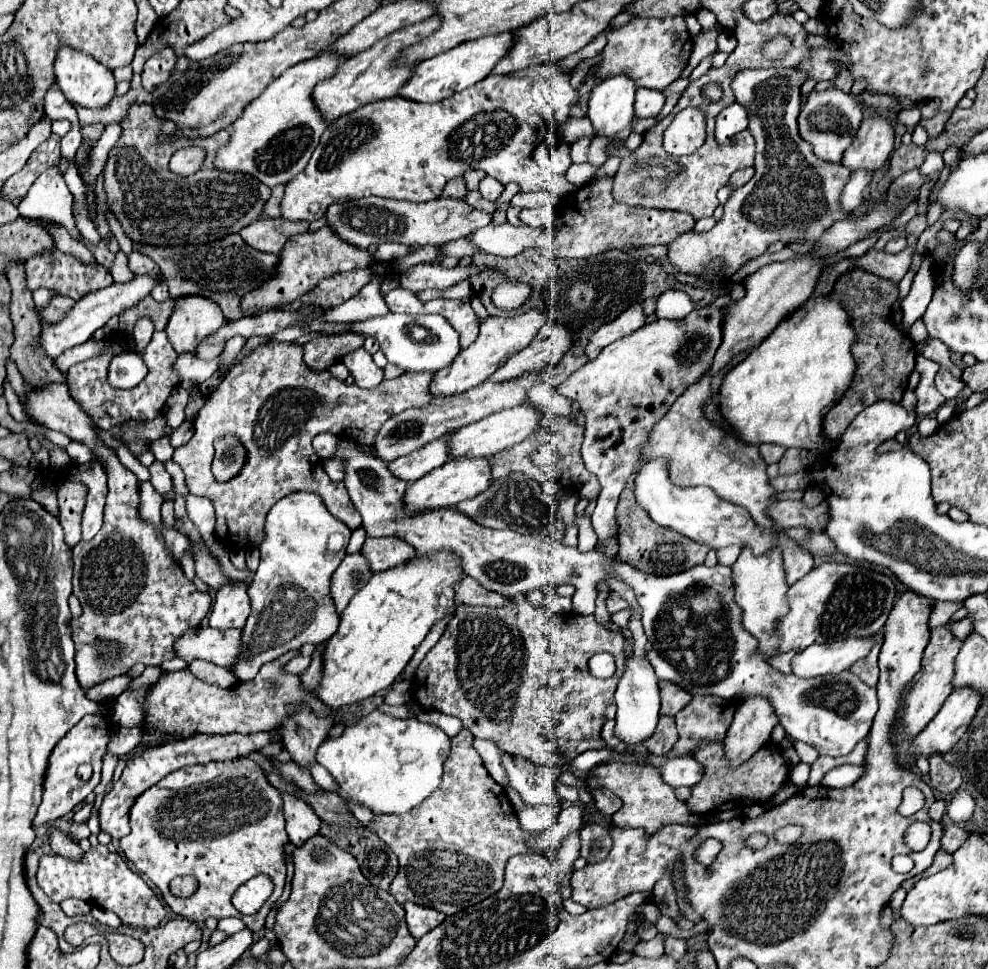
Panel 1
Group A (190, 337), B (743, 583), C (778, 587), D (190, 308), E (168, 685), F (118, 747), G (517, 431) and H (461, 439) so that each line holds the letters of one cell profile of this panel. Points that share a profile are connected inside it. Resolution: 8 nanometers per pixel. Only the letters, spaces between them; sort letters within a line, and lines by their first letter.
A D
B C
E
F
G H

